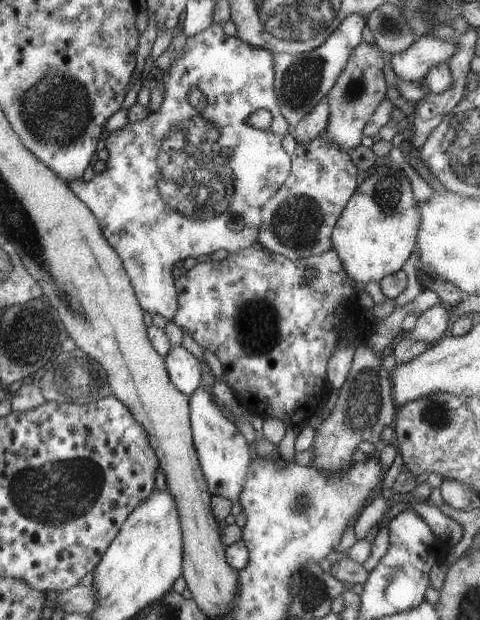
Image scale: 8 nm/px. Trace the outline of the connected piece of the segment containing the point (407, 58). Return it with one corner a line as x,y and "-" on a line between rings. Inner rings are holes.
427,34
417,38
406,50
390,57
390,66
397,78
421,82
426,71
439,62
446,62
455,51
456,39
438,40

